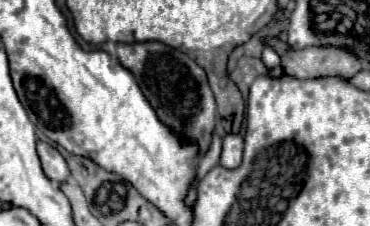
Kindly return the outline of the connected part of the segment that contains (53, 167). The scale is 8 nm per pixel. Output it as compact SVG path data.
M38 142L38 156L40 156L40 162L42 162L44 174L46 174L52 182L62 184L62 182L70 176L70 170L68 170L66 160L64 160L62 154L60 154L54 146L50 146L48 142Z

